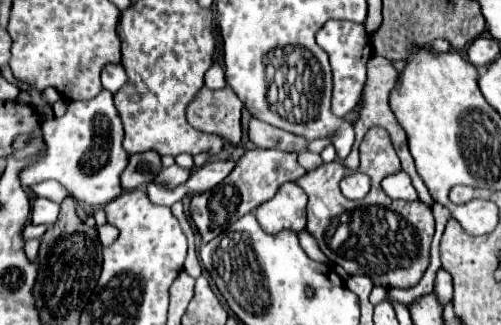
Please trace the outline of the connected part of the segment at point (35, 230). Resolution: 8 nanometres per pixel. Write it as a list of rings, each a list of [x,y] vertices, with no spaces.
[[[27,223],[23,227],[23,238],[24,240],[39,239],[45,231],[47,231],[47,227],[44,224],[34,225],[33,223]]]

